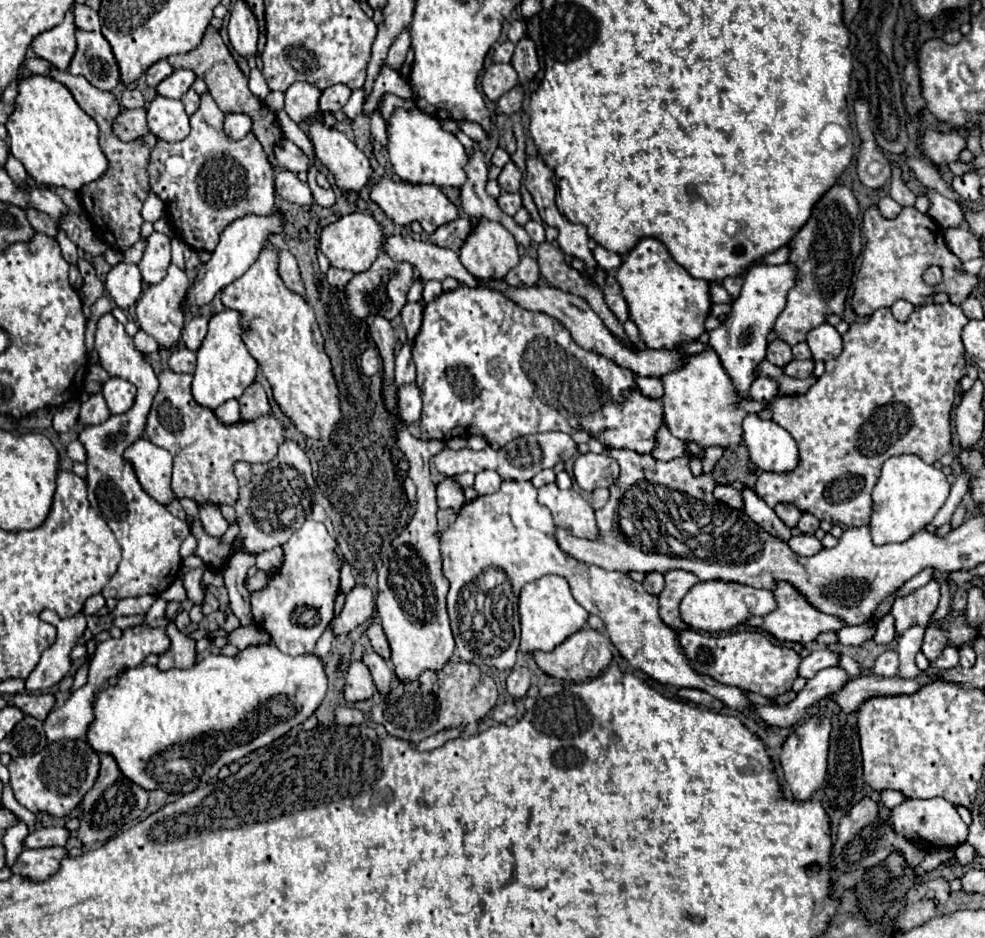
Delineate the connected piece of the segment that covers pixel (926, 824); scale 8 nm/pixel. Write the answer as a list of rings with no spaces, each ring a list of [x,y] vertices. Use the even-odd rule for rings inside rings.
[[[943,798],[901,802],[889,812],[889,828],[907,840],[925,842],[929,848],[957,848],[967,838],[967,826],[957,814],[957,808]]]

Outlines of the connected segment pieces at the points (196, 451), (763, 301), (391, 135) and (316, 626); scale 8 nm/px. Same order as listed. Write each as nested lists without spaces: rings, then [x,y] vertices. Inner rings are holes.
[[[163,370],[159,376],[161,388],[153,400],[147,418],[147,436],[153,444],[165,448],[173,456],[173,492],[177,498],[191,498],[197,504],[235,504],[237,478],[233,474],[233,462],[267,462],[275,456],[283,442],[281,424],[271,416],[261,416],[249,422],[237,422],[223,426],[215,420],[213,412],[207,412],[191,396],[191,374],[177,374]]]
[[[793,264],[755,266],[747,270],[741,296],[733,302],[725,322],[717,330],[709,332],[711,336],[709,346],[713,346],[713,350],[719,354],[721,364],[735,386],[735,394],[741,400],[749,400],[751,382],[757,378],[757,368],[765,360],[767,334],[773,330],[779,312],[785,308],[785,298],[793,284],[795,284]]]
[[[417,106],[411,110],[397,108],[393,110],[387,124],[387,150],[389,160],[395,174],[411,184],[435,184],[435,186],[451,186],[461,188],[465,182],[463,164],[467,162],[465,148],[455,138],[455,134],[445,132],[441,122]]]
[[[311,518],[283,544],[283,550],[283,566],[263,590],[251,594],[251,612],[255,624],[261,624],[281,652],[299,656],[313,652],[315,642],[335,614],[335,598],[341,584],[341,552],[325,524]]]

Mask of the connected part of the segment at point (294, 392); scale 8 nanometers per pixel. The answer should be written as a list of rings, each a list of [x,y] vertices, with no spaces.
[[[263,248],[249,270],[223,288],[221,300],[225,308],[241,314],[243,342],[261,366],[281,410],[305,436],[325,438],[341,418],[337,382],[331,376],[331,362],[323,350],[323,336],[311,306],[285,286],[277,268],[279,254]]]

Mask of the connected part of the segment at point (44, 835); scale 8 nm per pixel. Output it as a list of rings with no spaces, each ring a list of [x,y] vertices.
[[[51,826],[51,828],[37,828],[29,832],[29,836],[23,840],[23,848],[43,848],[43,846],[65,846],[69,838],[69,832],[63,826]]]

